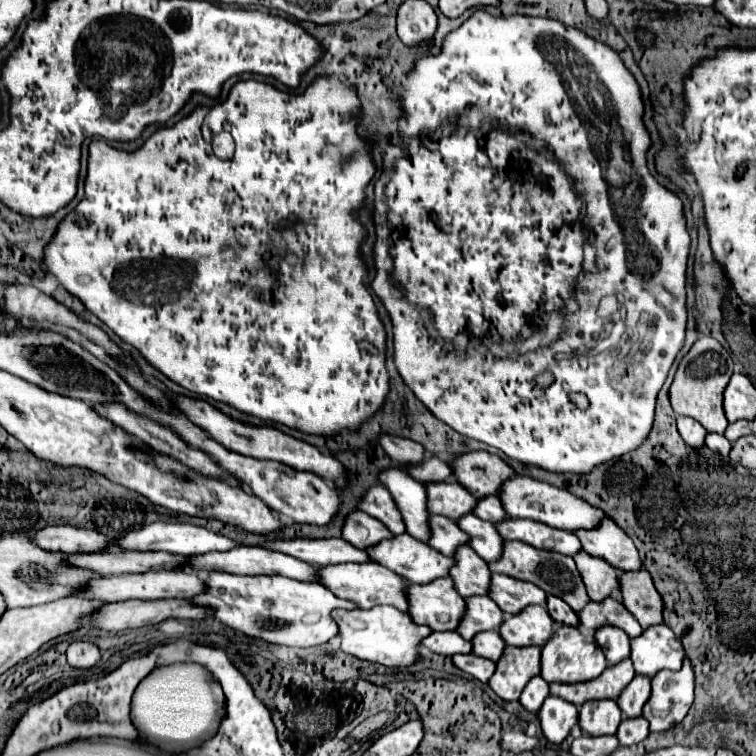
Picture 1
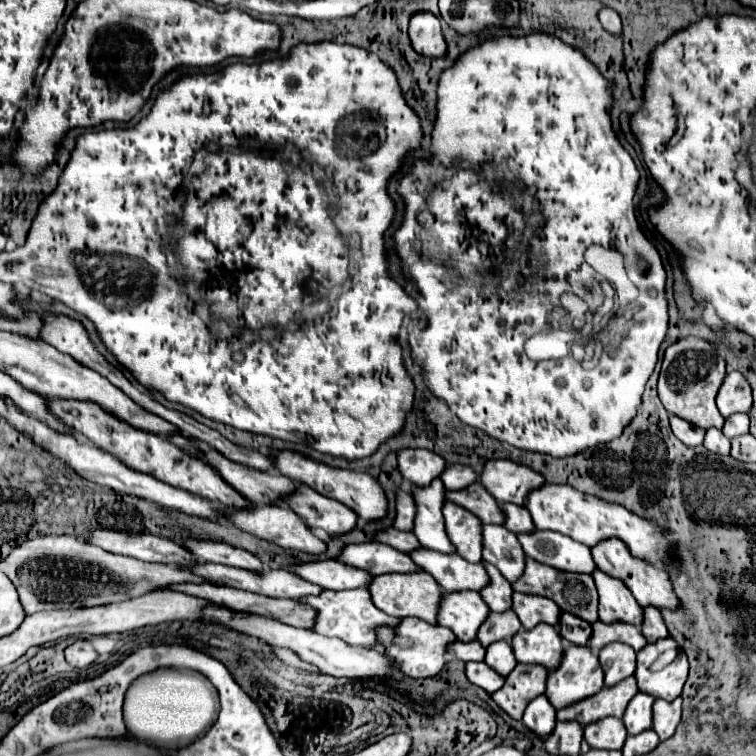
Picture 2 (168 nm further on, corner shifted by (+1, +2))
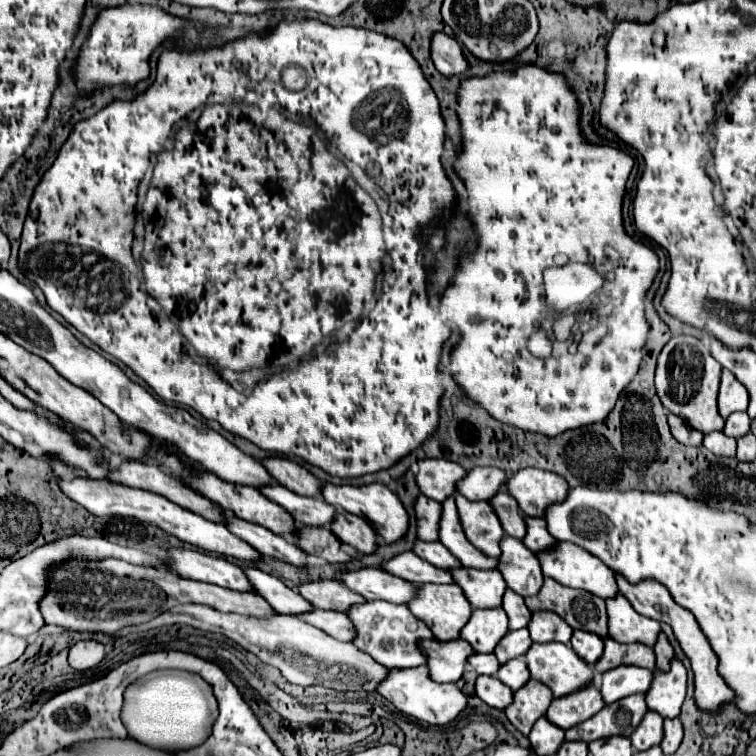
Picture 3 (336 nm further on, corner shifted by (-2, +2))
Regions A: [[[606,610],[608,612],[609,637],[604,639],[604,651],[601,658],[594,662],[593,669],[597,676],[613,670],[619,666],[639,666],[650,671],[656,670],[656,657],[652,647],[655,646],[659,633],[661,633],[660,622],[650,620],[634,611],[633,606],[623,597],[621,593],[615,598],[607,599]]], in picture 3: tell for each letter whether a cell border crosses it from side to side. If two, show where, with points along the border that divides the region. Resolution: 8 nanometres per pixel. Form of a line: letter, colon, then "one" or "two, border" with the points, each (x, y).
A: two, border (609, 637), (621, 643), (640, 642), (651, 647)

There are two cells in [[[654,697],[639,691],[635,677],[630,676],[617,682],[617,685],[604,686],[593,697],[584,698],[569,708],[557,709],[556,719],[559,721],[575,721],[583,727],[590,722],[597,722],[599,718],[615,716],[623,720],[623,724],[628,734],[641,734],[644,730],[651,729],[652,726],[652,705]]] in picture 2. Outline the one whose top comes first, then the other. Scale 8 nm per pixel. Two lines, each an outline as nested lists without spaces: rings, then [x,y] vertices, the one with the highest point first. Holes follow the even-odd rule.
[[[634,675],[626,677],[617,685],[604,686],[593,697],[584,698],[569,708],[557,709],[556,719],[579,722],[583,727],[599,718],[615,716],[622,719],[626,706],[638,692]]]
[[[642,691],[634,695],[621,719],[629,735],[641,734],[644,730],[651,729],[653,702],[654,697]]]

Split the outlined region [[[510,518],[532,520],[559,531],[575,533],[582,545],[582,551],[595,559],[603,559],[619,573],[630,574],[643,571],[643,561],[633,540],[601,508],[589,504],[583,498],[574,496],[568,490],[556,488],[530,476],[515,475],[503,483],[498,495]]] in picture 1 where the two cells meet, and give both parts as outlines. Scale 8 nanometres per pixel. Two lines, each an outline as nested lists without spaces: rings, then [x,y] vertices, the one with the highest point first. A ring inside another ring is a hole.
[[[515,475],[507,480],[503,483],[498,497],[502,500],[503,507],[510,518],[532,520],[534,523],[543,523],[559,531],[574,533],[585,529],[595,529],[603,523],[603,520],[610,519],[605,511],[587,503],[583,498],[528,475]]]
[[[612,519],[603,520],[603,523],[595,529],[585,529],[574,532],[582,545],[582,551],[595,559],[603,559],[619,573],[630,574],[634,571],[643,571],[643,561],[639,556],[633,540]]]

